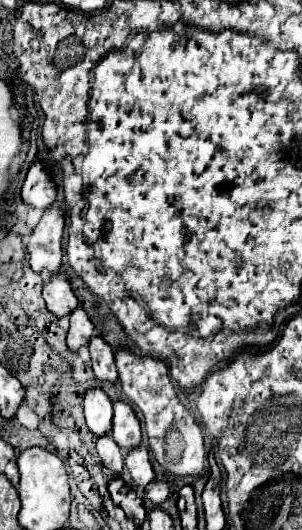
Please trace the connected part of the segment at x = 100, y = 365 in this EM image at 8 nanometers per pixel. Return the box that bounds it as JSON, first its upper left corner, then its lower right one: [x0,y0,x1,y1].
[88,337,118,383]

